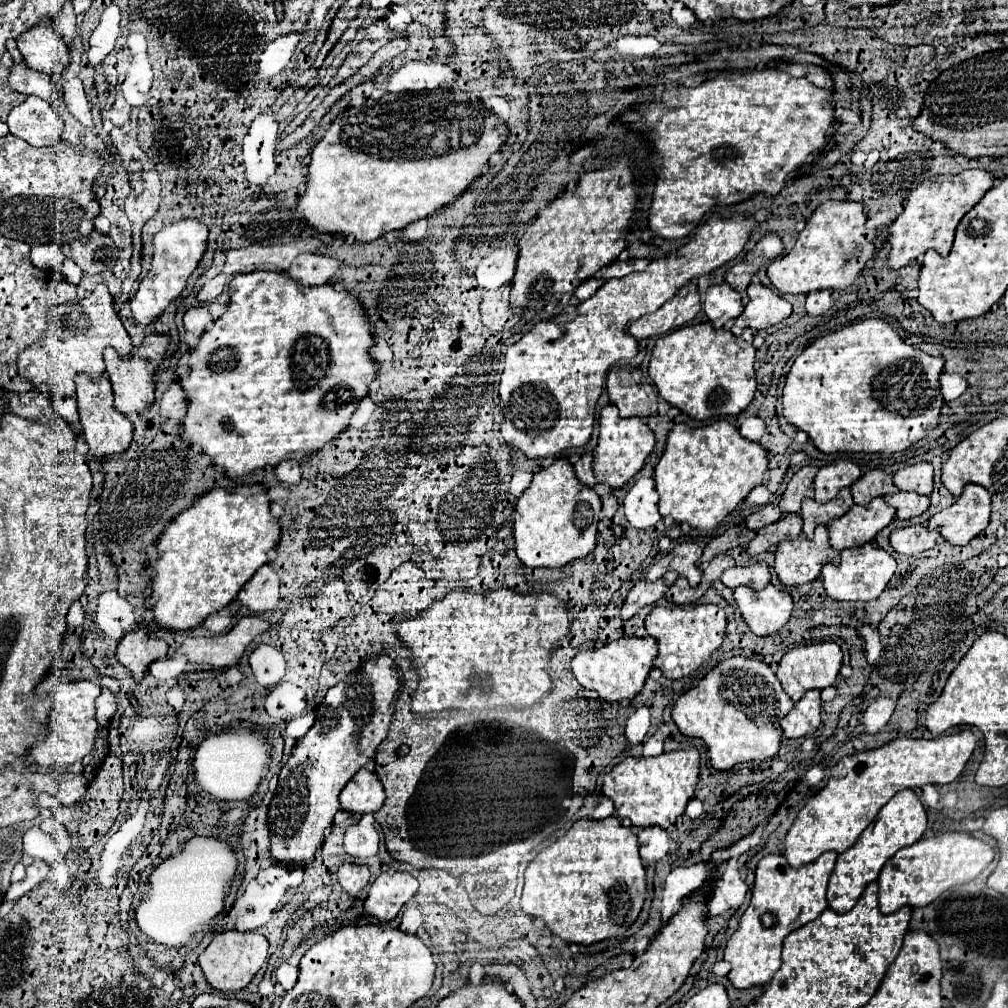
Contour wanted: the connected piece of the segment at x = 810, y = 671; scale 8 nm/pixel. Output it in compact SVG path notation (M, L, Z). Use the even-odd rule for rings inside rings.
M821 641L821 643L813 643L813 645L795 647L795 649L787 651L783 655L783 659L779 661L777 679L781 681L785 693L793 701L799 701L809 689L825 689L825 687L833 685L839 675L839 669L841 669L841 661L843 661L841 647L833 641Z

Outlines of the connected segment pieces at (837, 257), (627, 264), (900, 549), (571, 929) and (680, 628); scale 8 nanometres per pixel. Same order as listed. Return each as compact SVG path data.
M825 201L809 217L791 253L777 257L767 267L767 277L779 293L811 293L817 289L845 289L875 255L875 233L867 233L863 205L855 201Z
M630 259L628 261L616 260L605 268L603 278L621 278L634 271L643 271L649 264L647 259Z
M913 525L905 529L895 529L891 533L891 547L901 555L919 555L927 549L931 549L937 543L939 533L929 531L923 525Z
M617 817L609 819L579 819L573 827L555 843L545 847L525 869L525 887L521 897L521 909L545 921L551 933L559 935L567 943L591 945L601 939L617 937L639 915L645 901L645 867L639 857L639 843L633 829L621 825Z
M675 605L675 607L653 607L645 619L647 633L657 639L659 653L653 661L653 667L661 669L669 679L681 679L697 671L703 661L707 661L725 639L727 613L717 605Z

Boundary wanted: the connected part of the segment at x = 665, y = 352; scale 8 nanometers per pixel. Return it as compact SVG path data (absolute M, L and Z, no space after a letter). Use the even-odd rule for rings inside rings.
M709 321L707 323L697 323L697 325L687 325L681 329L675 329L669 335L663 335L657 339L649 363L649 377L655 383L659 395L671 403L673 407L679 407L681 411L689 413L693 419L709 419L717 415L737 415L741 413L751 401L755 393L755 347L753 347L753 331L745 329L739 337L733 337L729 331L715 329ZM735 341L737 347L733 347L735 353L727 353L725 345Z

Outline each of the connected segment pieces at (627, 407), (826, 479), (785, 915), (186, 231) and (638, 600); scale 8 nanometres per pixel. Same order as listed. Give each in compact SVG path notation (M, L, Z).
M617 363L611 367L611 371L607 373L607 393L613 405L617 405L621 417L649 417L657 411L657 391L651 383L647 383L643 379L643 375L639 373L639 369L625 365L625 363Z
M847 459L821 467L815 477L815 501L831 501L843 487L851 487L859 477L859 467Z
M827 851L811 865L793 869L783 855L767 855L755 869L753 897L747 911L741 915L739 929L731 935L725 947L725 961L731 963L729 981L735 989L749 989L753 985L767 985L781 967L783 939L797 927L813 921L827 909L825 889L833 871L837 853Z
M181 219L163 227L153 237L153 261L147 275L139 281L139 289L131 299L133 319L141 325L153 323L165 307L185 289L185 281L195 271L207 247L207 225L199 219Z
M663 579L651 583L651 581L637 581L635 587L629 591L625 603L623 603L623 609L621 609L621 619L629 619L633 617L641 607L645 605L653 605L655 601L659 601L667 591L667 585Z

